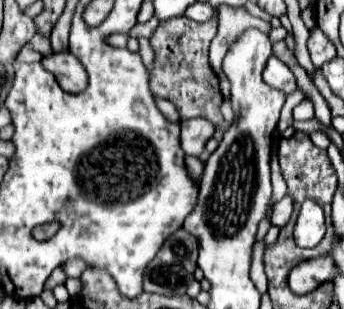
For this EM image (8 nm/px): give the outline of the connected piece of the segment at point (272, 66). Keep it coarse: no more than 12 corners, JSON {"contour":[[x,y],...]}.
{"contour":[[270,57],[264,81],[284,93],[296,89],[294,73]]}

